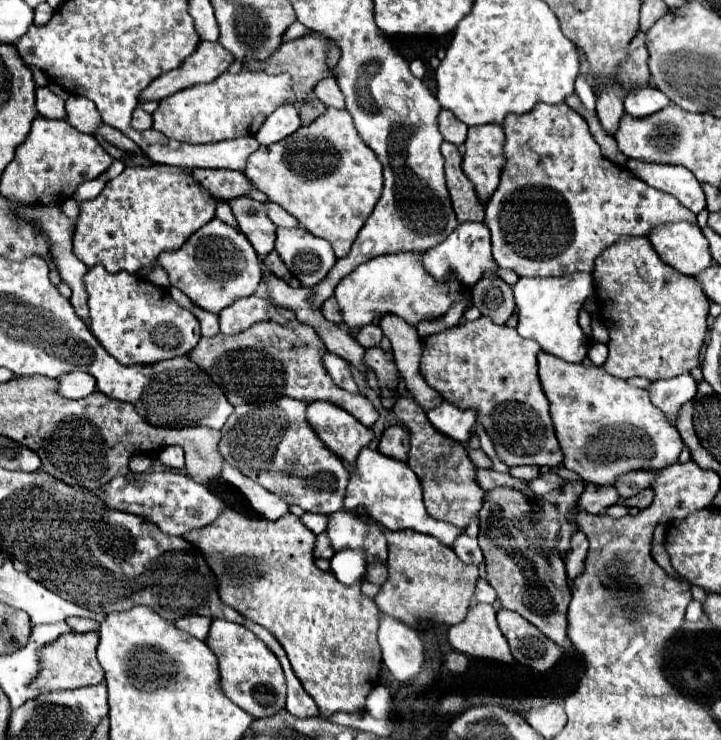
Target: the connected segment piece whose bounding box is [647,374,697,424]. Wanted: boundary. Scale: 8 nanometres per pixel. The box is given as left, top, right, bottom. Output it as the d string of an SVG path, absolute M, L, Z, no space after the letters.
M691 374L675 376L669 380L657 380L649 388L651 402L663 412L669 424L677 422L677 414L685 402L689 402L697 392L697 382Z

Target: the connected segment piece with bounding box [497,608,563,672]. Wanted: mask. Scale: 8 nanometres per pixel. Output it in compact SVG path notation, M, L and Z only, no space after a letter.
M497 610L497 622L509 642L513 658L537 672L547 672L561 658L563 648L541 634L531 622L511 610Z

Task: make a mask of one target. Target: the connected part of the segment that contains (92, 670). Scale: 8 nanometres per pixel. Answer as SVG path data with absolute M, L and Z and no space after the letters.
M67 632L59 636L55 642L43 646L39 650L39 674L31 686L35 686L41 692L53 692L53 690L75 690L83 686L93 686L103 682L103 668L97 662L95 648L99 642L97 632L87 632L87 634L75 634Z

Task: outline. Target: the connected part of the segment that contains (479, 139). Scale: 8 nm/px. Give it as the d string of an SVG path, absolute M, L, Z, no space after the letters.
M501 124L469 128L463 152L463 172L473 182L481 202L487 202L499 184L499 174L505 164L503 140L505 134Z

